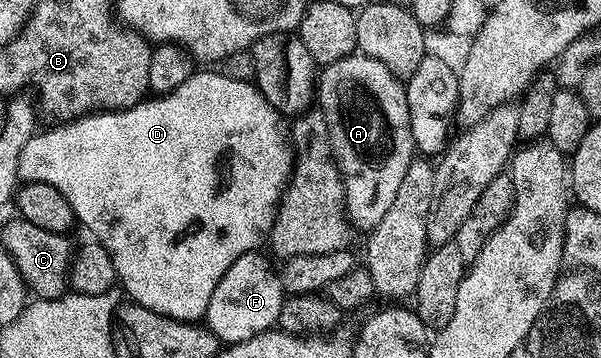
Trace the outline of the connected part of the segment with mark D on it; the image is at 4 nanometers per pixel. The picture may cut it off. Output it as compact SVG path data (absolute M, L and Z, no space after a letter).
M195 71L191 79L187 79L187 83L183 83L175 91L146 99L140 105L123 109L120 113L94 113L88 117L80 117L72 123L49 127L53 129L47 130L46 133L34 133L27 147L23 147L23 159L19 159L19 163L37 163L41 177L35 178L34 182L47 183L63 191L75 211L77 221L85 224L93 232L90 234L100 241L101 246L111 255L120 288L125 288L124 296L128 300L136 301L137 304L164 317L197 323L204 318L207 303L211 303L211 295L215 287L219 287L219 279L227 275L227 267L231 267L231 263L235 263L239 255L260 250L266 244L277 208L291 178L295 158L286 126L284 129L281 121L282 114L278 113L275 107L271 107L271 103L267 103L267 99L253 81L231 79L220 71Z

